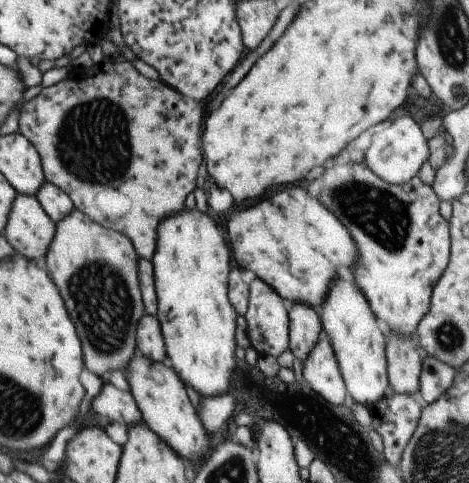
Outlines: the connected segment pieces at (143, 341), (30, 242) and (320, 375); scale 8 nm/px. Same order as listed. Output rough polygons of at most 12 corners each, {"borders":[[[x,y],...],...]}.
{"borders":[[[157,316],[139,323],[139,353],[165,360],[167,346]],[[18,193],[3,234],[17,252],[46,256],[57,223],[37,195]],[[322,330],[303,381],[327,402],[346,403],[346,388]]]}

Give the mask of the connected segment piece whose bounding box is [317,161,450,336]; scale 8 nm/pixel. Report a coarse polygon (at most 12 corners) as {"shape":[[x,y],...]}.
{"shape":[[323,170],[319,200],[363,258],[375,318],[410,336],[448,261],[448,220],[416,175]]}

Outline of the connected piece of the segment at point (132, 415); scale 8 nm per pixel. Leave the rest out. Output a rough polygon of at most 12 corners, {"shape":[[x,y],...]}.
{"shape":[[105,381],[93,408],[109,421],[133,424],[142,412],[131,391]]}

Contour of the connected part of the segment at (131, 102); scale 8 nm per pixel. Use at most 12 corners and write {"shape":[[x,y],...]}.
{"shape":[[116,57],[29,99],[46,180],[153,260],[203,106]]}

